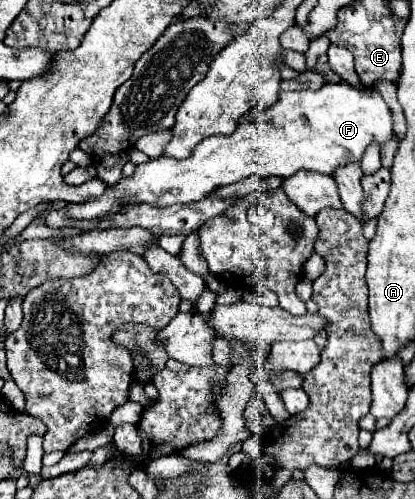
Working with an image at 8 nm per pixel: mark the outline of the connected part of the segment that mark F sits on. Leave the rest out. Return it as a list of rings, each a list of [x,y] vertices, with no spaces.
[[[344,82],[338,84],[324,84],[320,90],[292,90],[292,92],[278,92],[278,102],[266,110],[252,110],[248,116],[240,118],[236,132],[232,136],[212,136],[200,142],[194,152],[184,158],[176,160],[170,156],[160,156],[156,160],[148,160],[136,166],[136,172],[128,178],[120,178],[116,186],[108,186],[102,196],[88,198],[82,204],[74,204],[66,216],[70,220],[92,220],[108,214],[122,212],[128,204],[150,204],[150,206],[172,206],[172,204],[188,204],[198,202],[210,196],[216,188],[234,184],[246,176],[280,176],[288,178],[294,176],[298,170],[310,170],[320,174],[332,174],[338,166],[348,162],[360,162],[366,146],[370,142],[384,144],[392,138],[392,118],[386,102],[382,100],[378,90],[358,90]]]

